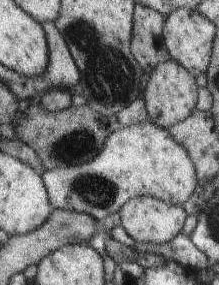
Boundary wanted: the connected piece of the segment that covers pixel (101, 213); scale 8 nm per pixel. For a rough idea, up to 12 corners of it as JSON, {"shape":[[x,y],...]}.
{"shape":[[153,120],[91,163],[43,174],[57,209],[100,221],[137,196],[181,206],[202,185],[189,147]]}

